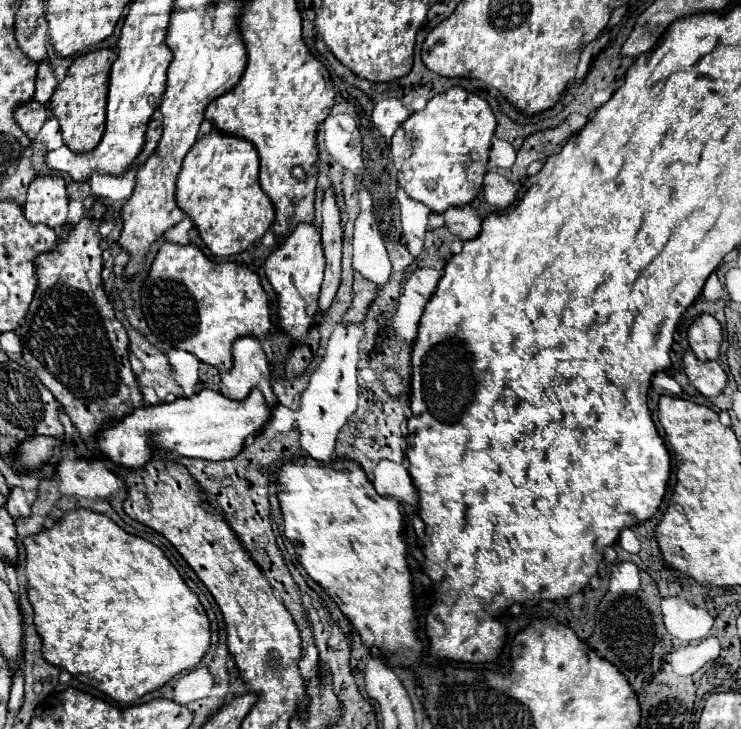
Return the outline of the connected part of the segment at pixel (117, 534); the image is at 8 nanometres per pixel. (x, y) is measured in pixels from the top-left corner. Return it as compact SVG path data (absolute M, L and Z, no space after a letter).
M92 510L68 512L64 518L60 518L56 522L54 528L50 528L50 530L44 528L38 534L28 536L24 540L24 546L26 546L28 598L30 598L32 606L34 606L34 624L36 624L36 630L40 634L40 638L42 638L42 656L50 664L54 664L54 666L58 666L62 670L68 670L80 682L108 694L116 702L132 704L132 702L140 700L144 694L164 686L172 676L180 674L182 670L194 668L202 660L206 650L210 648L210 620L206 616L206 610L202 608L198 596L186 586L186 582L182 580L178 570L166 558L166 554L158 546L154 546L152 542L148 542L148 540L144 540L140 536L132 536L132 534L124 532L116 522L112 522L104 514L98 514L98 512L92 512Z

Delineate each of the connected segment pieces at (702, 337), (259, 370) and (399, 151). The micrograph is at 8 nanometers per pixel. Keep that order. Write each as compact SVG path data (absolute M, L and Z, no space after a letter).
M702 314L688 328L688 342L700 360L718 360L722 328L710 314Z
M240 338L234 348L234 368L222 374L222 384L230 400L244 400L250 390L260 388L268 408L276 406L276 396L270 384L270 364L256 338Z
M450 88L442 94L436 94L428 100L426 108L414 112L404 120L404 124L396 130L396 136L390 140L392 162L398 170L398 186L412 198L428 206L432 212L442 214L450 206L466 206L470 204L478 192L482 190L482 180L488 168L488 152L490 142L496 130L496 118L488 102L464 88Z

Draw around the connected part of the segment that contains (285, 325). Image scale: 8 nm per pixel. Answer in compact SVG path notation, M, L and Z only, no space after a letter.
M316 222L312 224L296 224L294 232L284 236L280 244L272 250L264 264L266 276L272 284L272 288L278 294L280 304L280 326L286 334L292 336L292 340L298 344L306 338L314 316L316 316L316 300L320 294L320 284L324 278L324 248L320 240L320 228Z

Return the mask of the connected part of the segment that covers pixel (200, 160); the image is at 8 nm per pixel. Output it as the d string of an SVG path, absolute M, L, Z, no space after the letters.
M218 130L198 138L198 142L186 154L176 180L176 200L178 206L192 218L200 238L214 256L232 256L244 252L250 244L258 244L274 222L274 206L258 184L258 152L254 144Z

